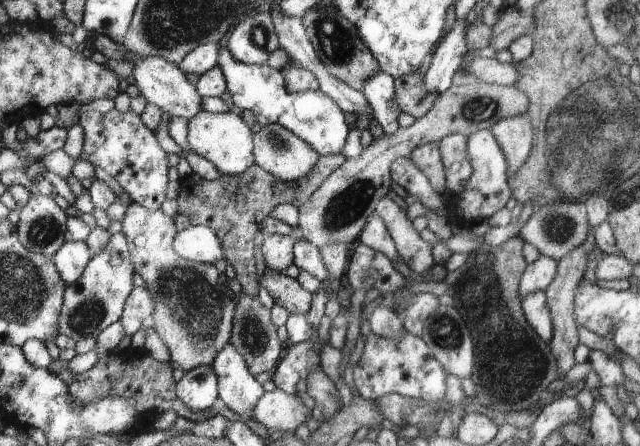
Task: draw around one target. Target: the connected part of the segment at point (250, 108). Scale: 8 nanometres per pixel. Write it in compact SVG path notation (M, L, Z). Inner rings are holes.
M225 43L218 52L217 65L222 68L226 80L226 91L235 111L255 115L260 126L279 123L293 134L310 144L321 157L342 152L350 134L345 123L345 114L337 103L320 89L316 91L291 91L286 86L282 71L269 65L251 65L233 58Z

